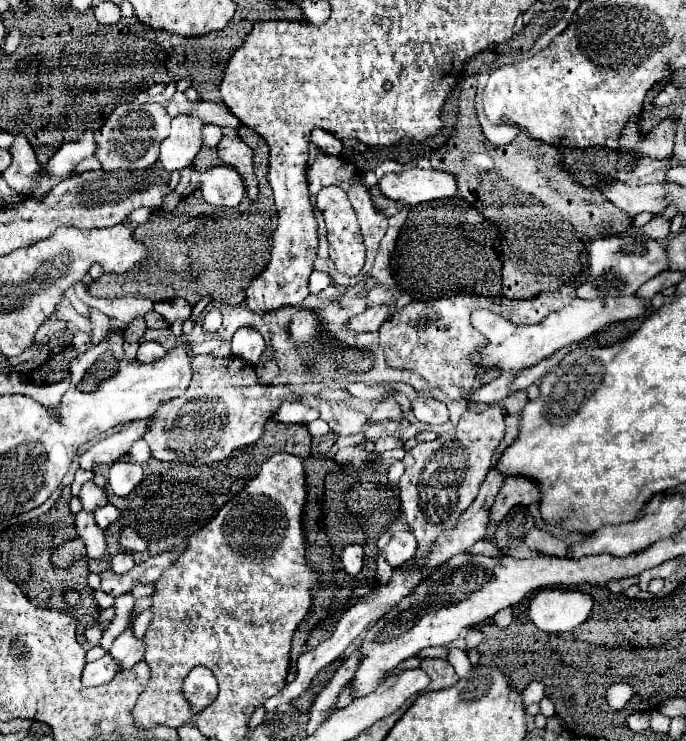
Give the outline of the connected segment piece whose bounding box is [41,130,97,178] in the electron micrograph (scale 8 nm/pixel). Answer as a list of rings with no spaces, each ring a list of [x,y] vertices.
[[[89,130],[89,132],[85,132],[79,140],[63,144],[63,146],[57,150],[57,154],[49,160],[49,164],[43,168],[41,178],[49,178],[49,176],[63,178],[63,176],[67,176],[69,172],[75,170],[75,166],[77,166],[83,158],[93,156],[95,150],[97,150],[95,134]]]

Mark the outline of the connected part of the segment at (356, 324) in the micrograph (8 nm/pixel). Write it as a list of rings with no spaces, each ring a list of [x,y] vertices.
[[[371,306],[369,310],[365,310],[363,314],[351,318],[349,322],[349,330],[353,334],[359,334],[359,332],[377,332],[381,328],[383,322],[387,322],[391,318],[391,312],[387,306]]]

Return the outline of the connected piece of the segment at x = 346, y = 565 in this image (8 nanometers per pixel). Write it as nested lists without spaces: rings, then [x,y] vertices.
[[[349,544],[343,548],[341,552],[341,564],[343,564],[343,570],[351,576],[357,576],[357,572],[361,570],[363,566],[363,548],[359,544]]]

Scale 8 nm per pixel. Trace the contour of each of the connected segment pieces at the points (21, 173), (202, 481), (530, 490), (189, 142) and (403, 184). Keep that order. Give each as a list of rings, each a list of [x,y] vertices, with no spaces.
[[[15,136],[9,152],[13,160],[11,166],[3,172],[3,178],[9,184],[9,188],[13,188],[21,198],[31,198],[39,184],[37,178],[41,172],[35,150],[31,148],[25,136]]]
[[[269,420],[267,430],[261,436],[259,444],[253,444],[253,446],[243,448],[243,450],[239,448],[237,452],[233,452],[225,460],[221,460],[217,464],[209,464],[209,466],[205,466],[205,464],[181,464],[181,462],[159,462],[159,460],[151,458],[149,462],[143,464],[145,480],[141,484],[137,484],[137,488],[129,496],[113,498],[121,516],[105,531],[107,540],[107,552],[103,556],[105,560],[103,562],[91,560],[85,554],[83,540],[75,538],[75,540],[67,540],[55,548],[51,562],[64,569],[72,565],[75,560],[87,560],[89,572],[105,572],[111,568],[111,558],[115,554],[125,552],[119,544],[119,535],[121,530],[127,526],[139,528],[141,536],[149,542],[149,548],[145,550],[145,554],[133,552],[137,564],[147,560],[149,556],[161,554],[169,548],[175,548],[177,544],[187,542],[189,534],[195,534],[197,530],[201,530],[207,524],[207,520],[213,520],[213,516],[221,510],[221,506],[227,500],[231,500],[239,490],[243,490],[243,486],[251,478],[257,476],[257,472],[261,470],[261,464],[277,452],[287,452],[287,454],[293,454],[299,458],[307,458],[311,454],[311,434],[309,434],[307,426],[305,424],[283,424],[277,420]]]
[[[519,476],[505,478],[499,494],[495,496],[495,502],[489,508],[489,524],[487,524],[487,532],[485,532],[483,540],[489,542],[493,538],[497,524],[509,514],[511,508],[533,504],[533,502],[537,502],[537,496],[539,496],[539,488],[531,480],[525,480]]]
[[[175,116],[171,122],[171,134],[161,142],[161,156],[159,162],[167,172],[189,168],[193,158],[203,146],[201,128],[205,126],[203,120],[195,116]]]
[[[421,168],[385,174],[379,180],[379,190],[385,198],[403,204],[421,204],[441,198],[453,198],[459,194],[457,182],[451,174]]]

